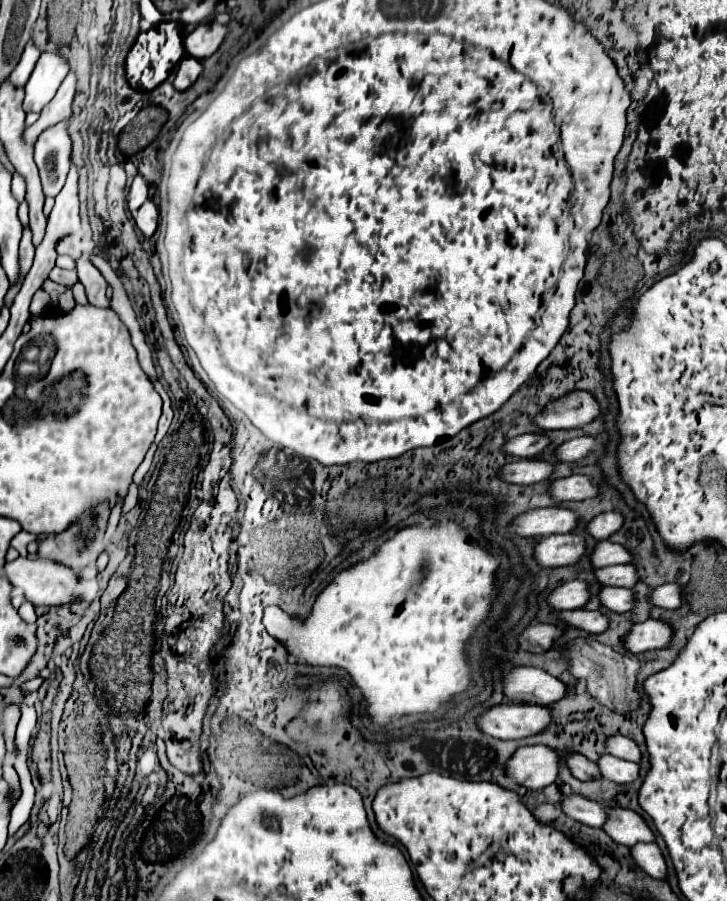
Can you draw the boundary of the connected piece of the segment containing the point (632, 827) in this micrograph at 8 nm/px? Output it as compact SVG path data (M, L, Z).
M609 809L609 819L603 827L611 839L625 847L635 847L635 843L653 843L655 835L635 811L629 809Z

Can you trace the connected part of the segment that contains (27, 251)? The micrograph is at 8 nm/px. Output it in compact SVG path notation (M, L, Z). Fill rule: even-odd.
M29 225L23 227L23 237L21 237L21 247L19 247L19 263L21 263L21 273L25 275L31 269L33 257L35 257L35 245L31 241L31 229Z

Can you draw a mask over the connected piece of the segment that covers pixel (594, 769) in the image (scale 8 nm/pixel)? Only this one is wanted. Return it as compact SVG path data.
M565 753L565 765L571 769L571 773L581 779L581 781L593 781L593 779L603 779L599 765L595 761L589 761L583 755L567 755Z

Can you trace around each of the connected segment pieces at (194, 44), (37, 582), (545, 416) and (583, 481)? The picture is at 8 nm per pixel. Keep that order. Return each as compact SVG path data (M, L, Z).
M203 23L185 37L185 51L191 57L211 57L229 35L229 27L221 23Z
M19 557L5 565L5 573L13 587L21 587L25 591L25 597L35 605L67 605L81 601L77 595L79 585L79 573L71 571L71 567L63 567L63 563L51 563L49 559L25 559Z
M571 391L557 401L551 401L537 417L535 425L545 431L575 429L591 423L601 415L599 399L589 391Z
M571 475L557 479L551 485L551 495L557 501L583 501L599 495L599 487L587 475Z

